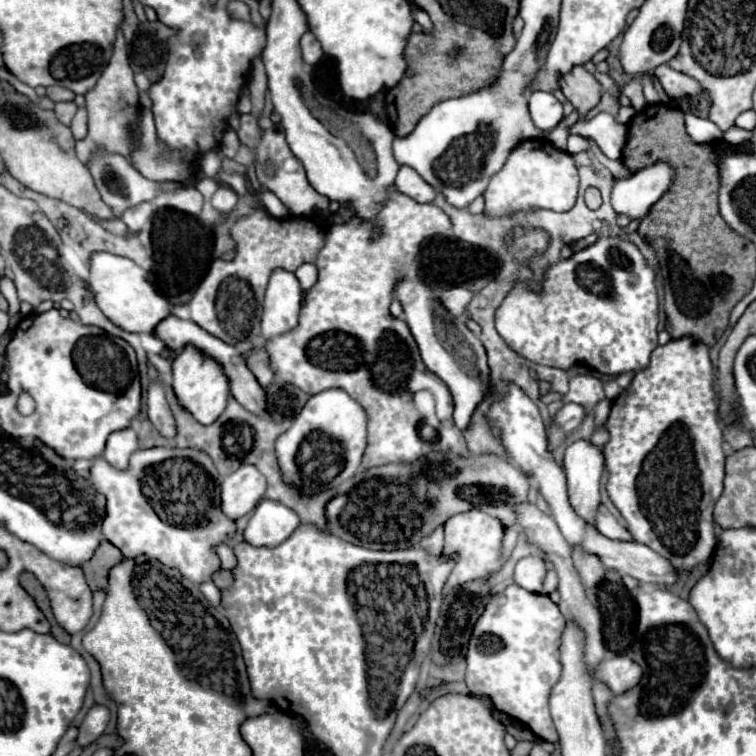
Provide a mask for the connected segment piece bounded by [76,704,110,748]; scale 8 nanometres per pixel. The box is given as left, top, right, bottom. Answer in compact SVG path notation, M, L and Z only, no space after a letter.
M94 704L84 722L80 724L80 734L78 734L78 746L86 746L86 744L92 744L98 736L104 734L106 726L108 726L108 720L110 720L110 710L106 706L100 706L100 704Z

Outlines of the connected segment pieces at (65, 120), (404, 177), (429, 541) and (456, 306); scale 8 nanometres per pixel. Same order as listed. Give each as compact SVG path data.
M58 102L56 106L54 106L54 114L58 116L58 120L62 122L62 124L66 124L66 126L70 126L70 120L72 120L72 116L76 114L76 104L74 102Z
M402 166L396 176L396 188L416 202L432 202L436 198L436 190L426 180L422 180L418 172L406 166Z
M436 528L426 540L422 540L422 546L428 548L432 554L438 554L442 552L442 546L444 546L444 528Z
M450 288L450 290L444 290L444 292L440 294L442 306L444 306L452 316L460 316L460 314L466 310L470 298L472 298L472 292L466 290L466 288Z

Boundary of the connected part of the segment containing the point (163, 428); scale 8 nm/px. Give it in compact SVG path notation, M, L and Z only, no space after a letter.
M156 382L150 384L150 390L148 390L148 418L164 438L176 436L176 422L166 402L164 388L162 384L156 384Z

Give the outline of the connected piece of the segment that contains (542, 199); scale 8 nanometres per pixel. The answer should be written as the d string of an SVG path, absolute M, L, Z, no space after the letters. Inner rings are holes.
M532 138L520 142L500 172L496 172L484 192L486 214L504 216L516 210L548 208L554 212L568 212L578 196L578 170L568 152L554 148L546 138Z

